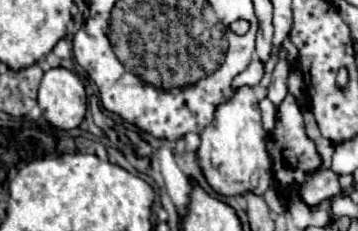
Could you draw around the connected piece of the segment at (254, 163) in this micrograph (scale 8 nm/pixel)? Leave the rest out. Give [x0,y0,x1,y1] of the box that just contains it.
[198,86,272,196]

